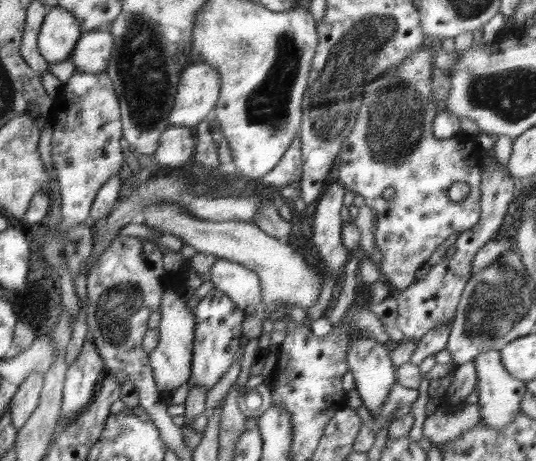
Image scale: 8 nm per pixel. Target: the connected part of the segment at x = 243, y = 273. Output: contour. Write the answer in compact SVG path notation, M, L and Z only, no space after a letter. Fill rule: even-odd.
M214 259L210 276L215 291L228 296L244 315L254 314L261 300L261 285L258 275L240 263L228 259Z

